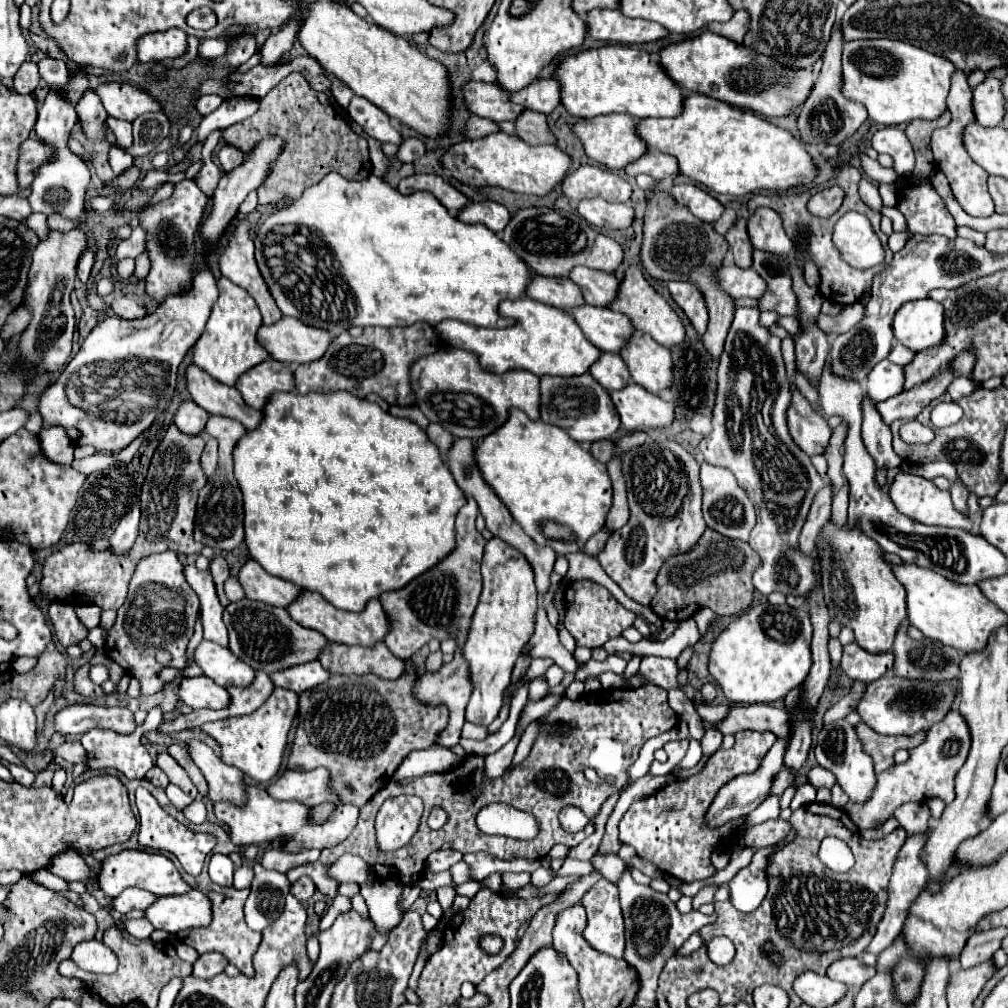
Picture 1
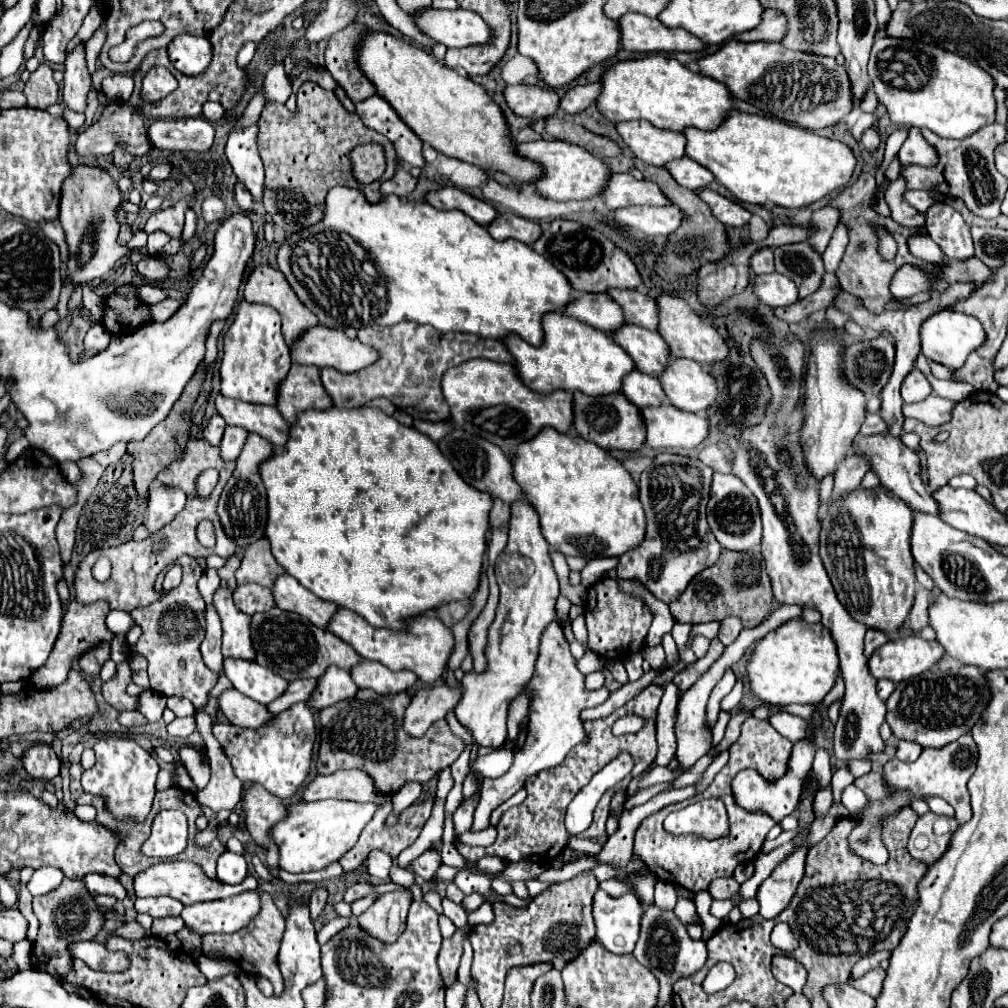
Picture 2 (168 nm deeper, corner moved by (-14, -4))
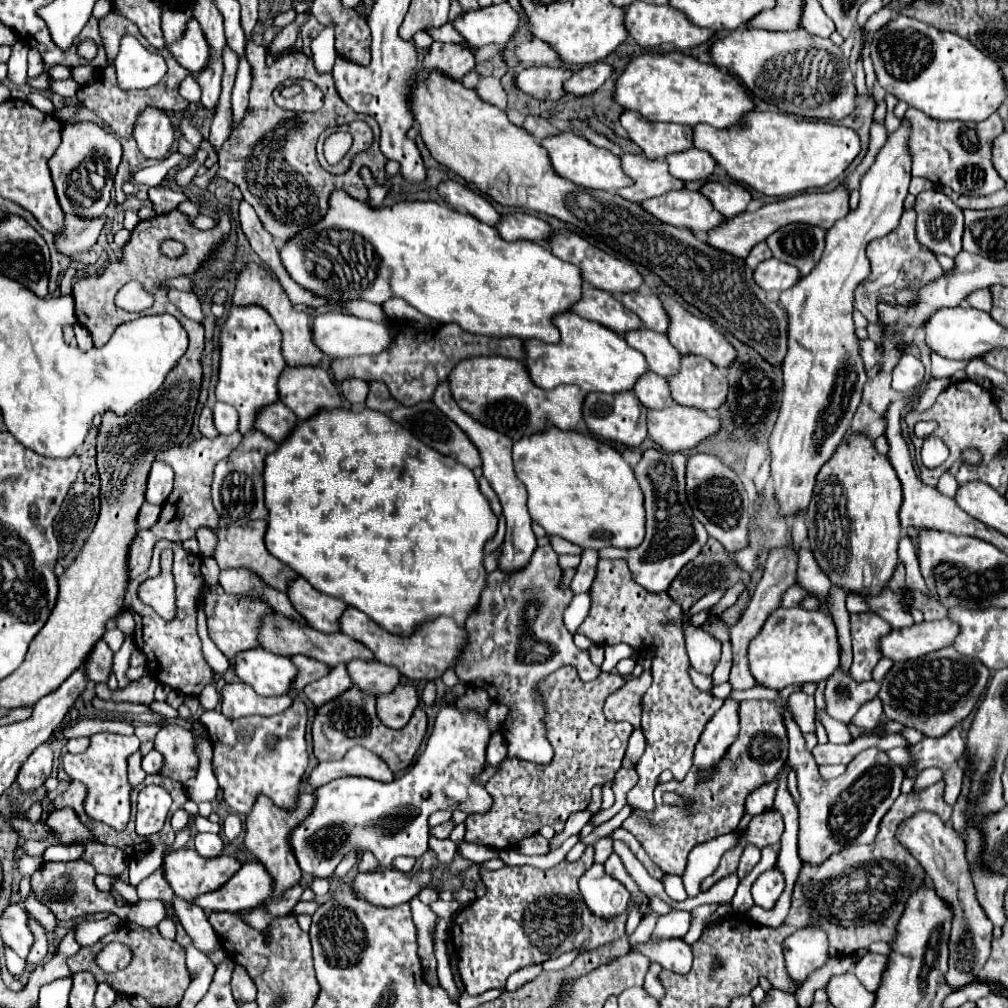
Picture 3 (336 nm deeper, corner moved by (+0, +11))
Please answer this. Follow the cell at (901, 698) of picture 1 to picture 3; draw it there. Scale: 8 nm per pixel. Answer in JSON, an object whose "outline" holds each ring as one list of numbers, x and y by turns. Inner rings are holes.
{"outline":[[943,647,925,657,895,663,881,681,879,699,887,719,913,727,927,737,941,737,971,713,987,681,989,669,981,661,957,653,953,647]]}

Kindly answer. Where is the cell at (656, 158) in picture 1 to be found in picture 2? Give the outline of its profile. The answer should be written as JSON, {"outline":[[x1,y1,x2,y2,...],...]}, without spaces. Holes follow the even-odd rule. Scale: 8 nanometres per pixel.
{"outline":[[691,158,671,160,669,164,665,164,665,168,673,174,673,178,681,186,685,186,689,190,697,190,697,192,703,190,703,188,707,188,715,180,715,176,707,168,703,168,701,164,697,164]]}

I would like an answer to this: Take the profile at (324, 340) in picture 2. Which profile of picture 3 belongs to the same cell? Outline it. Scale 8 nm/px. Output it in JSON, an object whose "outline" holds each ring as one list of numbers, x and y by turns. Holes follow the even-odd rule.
{"outline":[[331,311,317,315,311,321,313,329,313,343,327,355,327,357,353,357,353,355,375,355,381,353,381,349,389,347,389,341,393,341,393,329,389,329,387,323,375,323,367,319,359,319,351,313]]}

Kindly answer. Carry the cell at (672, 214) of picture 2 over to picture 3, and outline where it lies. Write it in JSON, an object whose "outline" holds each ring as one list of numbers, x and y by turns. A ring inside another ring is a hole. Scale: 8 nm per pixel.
{"outline":[[669,191,639,205,659,221,673,227,687,227,693,233,707,233,721,223,721,213,713,211,709,199,699,191]]}

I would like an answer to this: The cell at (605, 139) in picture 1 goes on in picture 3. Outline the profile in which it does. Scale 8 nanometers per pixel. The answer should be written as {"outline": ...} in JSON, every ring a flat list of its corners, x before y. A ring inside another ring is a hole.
{"outline":[[623,111,619,119,629,139,633,139,643,149,647,159,661,159,669,153,693,147,693,133,689,125,653,123,645,121,639,113,633,111]]}

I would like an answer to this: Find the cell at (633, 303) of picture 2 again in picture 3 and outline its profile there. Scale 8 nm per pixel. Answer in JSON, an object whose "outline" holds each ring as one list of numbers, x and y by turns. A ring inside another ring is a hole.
{"outline":[[637,291,625,293,625,295,621,295,621,303,627,309,631,309,637,317,641,317,641,321,645,323,647,329,659,331,659,333,667,331,669,317,667,317,667,313,665,313,665,309,655,293,651,293,651,299,647,303,643,301,643,295,639,295]]}

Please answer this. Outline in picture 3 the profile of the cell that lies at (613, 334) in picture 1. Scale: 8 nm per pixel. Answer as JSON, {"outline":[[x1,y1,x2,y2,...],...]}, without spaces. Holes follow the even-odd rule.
{"outline":[[635,329,623,335,623,339,635,347,637,351,643,353,649,371,661,375,661,377,669,377,673,373,677,373,679,369,679,353,677,349,673,349,673,345,667,341,665,335,657,333,657,331,649,331,649,329]]}

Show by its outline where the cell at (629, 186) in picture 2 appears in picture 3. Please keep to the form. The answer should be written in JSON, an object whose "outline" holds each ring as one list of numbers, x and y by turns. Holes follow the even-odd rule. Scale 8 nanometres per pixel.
{"outline":[[621,155,621,169,633,179,633,185,617,189,617,195,629,201,643,201,673,189,683,189,683,181,669,175,663,159,649,161,637,155]]}

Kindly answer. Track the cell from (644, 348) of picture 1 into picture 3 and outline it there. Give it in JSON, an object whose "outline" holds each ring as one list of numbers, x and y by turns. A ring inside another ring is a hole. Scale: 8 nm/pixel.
{"outline":[[681,355,681,369,667,383,675,403,703,411,715,411,727,397,725,373,697,355]]}

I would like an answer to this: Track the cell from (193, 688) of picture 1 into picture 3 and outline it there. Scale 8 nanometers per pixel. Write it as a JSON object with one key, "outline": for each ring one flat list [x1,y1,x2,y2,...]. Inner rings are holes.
{"outline":[[227,683,221,689,221,711,225,717,237,719,245,715,277,715,291,705,289,695,261,697,245,683]]}

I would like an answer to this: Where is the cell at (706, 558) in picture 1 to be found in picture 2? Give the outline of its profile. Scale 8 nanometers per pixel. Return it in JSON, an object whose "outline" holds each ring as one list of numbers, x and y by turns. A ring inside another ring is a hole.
{"outline":[[759,548,747,552,723,550,719,560,711,568,695,576,687,586,687,590,677,598,677,602,669,604,669,608,677,622,699,624,699,622,723,620,727,616,737,616,743,628,755,628,769,614,771,600,773,600,771,582]]}

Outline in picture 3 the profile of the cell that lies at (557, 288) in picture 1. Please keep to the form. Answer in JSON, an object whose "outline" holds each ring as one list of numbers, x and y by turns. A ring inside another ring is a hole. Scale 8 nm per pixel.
{"outline":[[589,283,583,285,583,295,577,303,573,303,571,311,603,327,609,327,615,333,627,333,643,327,641,319,633,311,625,309,617,297]]}

